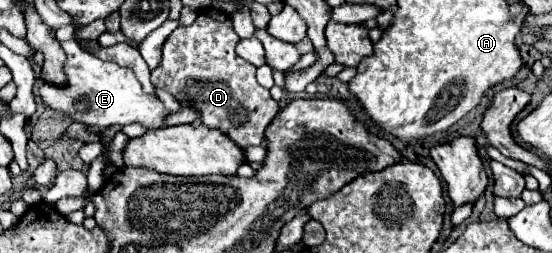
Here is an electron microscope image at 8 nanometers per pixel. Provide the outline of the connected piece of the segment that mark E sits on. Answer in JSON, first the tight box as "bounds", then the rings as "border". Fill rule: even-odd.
{"bounds":[38,40,170,130],"border":[[[66,40],[60,46],[68,56],[66,66],[64,66],[64,72],[68,76],[68,86],[58,88],[40,78],[38,92],[46,106],[60,110],[66,116],[70,116],[72,120],[88,124],[88,126],[106,128],[106,126],[114,126],[114,124],[126,126],[126,124],[134,124],[134,122],[138,122],[146,130],[156,130],[156,128],[164,126],[164,120],[170,112],[158,100],[158,96],[146,94],[142,90],[140,80],[136,78],[136,74],[130,68],[122,68],[116,62],[104,62],[104,60],[84,52],[76,40]]]}

